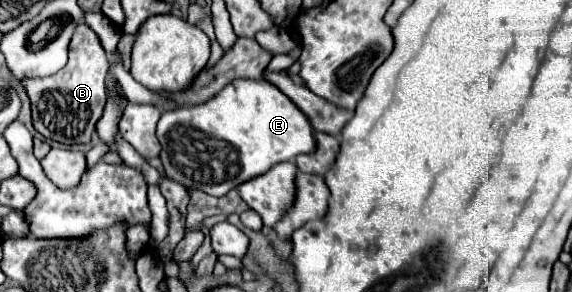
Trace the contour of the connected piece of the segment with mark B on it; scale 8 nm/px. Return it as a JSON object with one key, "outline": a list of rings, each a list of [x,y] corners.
{"outline":[[[79,25],[69,45],[67,65],[49,77],[27,77],[23,87],[31,99],[33,127],[47,139],[75,145],[89,143],[95,123],[105,107],[105,79],[109,71],[109,59],[99,43],[99,37],[87,27]]]}

